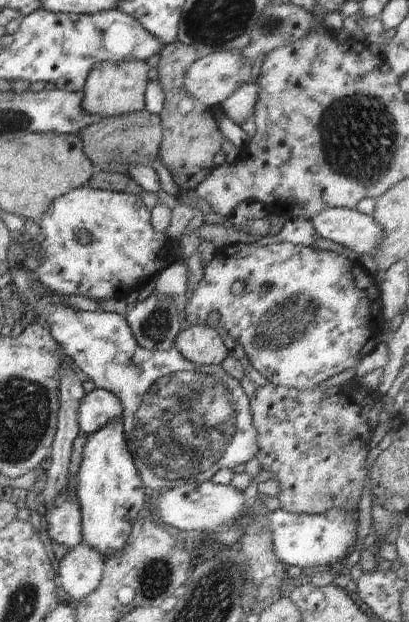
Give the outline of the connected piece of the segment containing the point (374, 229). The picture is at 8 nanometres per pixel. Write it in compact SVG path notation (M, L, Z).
M329 208L311 217L317 233L344 245L357 255L373 257L383 239L381 225L371 215L357 210Z

